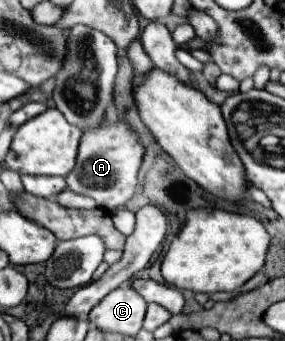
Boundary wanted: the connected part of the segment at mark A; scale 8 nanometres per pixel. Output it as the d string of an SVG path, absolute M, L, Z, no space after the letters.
M101 124L95 130L87 130L79 144L77 164L65 176L67 188L75 194L83 194L95 200L95 204L107 212L117 210L119 206L127 204L131 196L137 192L137 172L143 160L143 144L135 136L135 132L123 124Z

